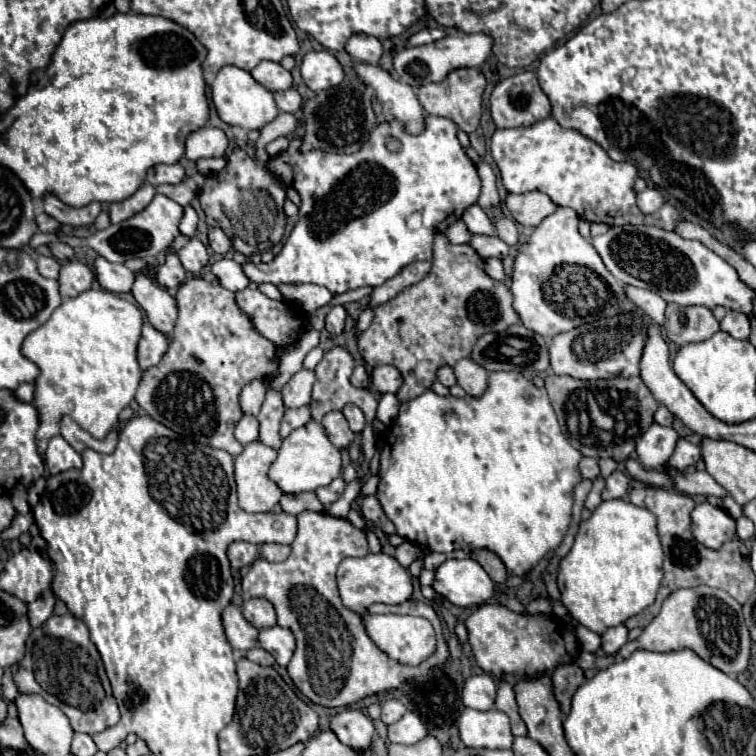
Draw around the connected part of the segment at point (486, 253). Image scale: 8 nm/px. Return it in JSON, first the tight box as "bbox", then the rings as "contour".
{"bbox":[468,234,508,258],"contour":[[[474,234],[468,242],[482,258],[500,258],[508,254],[508,246],[506,242],[502,242],[498,236],[482,236],[482,234]]]}

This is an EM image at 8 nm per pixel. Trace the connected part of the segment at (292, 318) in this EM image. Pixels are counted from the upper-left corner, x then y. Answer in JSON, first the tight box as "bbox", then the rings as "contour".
{"bbox":[236,290,304,346],"contour":[[[258,290],[236,292],[236,302],[244,314],[252,318],[254,328],[276,346],[290,342],[294,330],[304,330],[302,310],[290,302],[276,302]]]}

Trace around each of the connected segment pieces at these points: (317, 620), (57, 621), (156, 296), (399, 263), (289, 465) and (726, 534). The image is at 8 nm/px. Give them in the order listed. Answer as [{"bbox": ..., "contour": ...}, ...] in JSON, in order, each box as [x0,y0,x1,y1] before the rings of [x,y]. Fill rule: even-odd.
[{"bbox":[242,512,450,708],"contour":[[[302,512],[298,516],[298,536],[292,542],[290,556],[278,564],[270,564],[264,558],[258,558],[242,580],[242,598],[248,600],[252,596],[258,596],[270,600],[274,604],[278,624],[294,632],[298,646],[288,664],[288,674],[294,680],[296,688],[306,698],[310,698],[314,704],[320,706],[344,708],[366,696],[400,688],[406,680],[414,680],[418,676],[428,674],[434,666],[444,664],[450,656],[434,608],[418,600],[406,600],[394,606],[386,604],[370,606],[370,612],[374,614],[428,616],[428,620],[436,630],[438,648],[436,654],[426,662],[422,662],[418,668],[402,666],[396,660],[388,658],[366,636],[360,616],[342,606],[336,584],[338,564],[348,556],[366,556],[366,554],[368,554],[366,534],[354,528],[348,520],[318,512]]]},{"bbox":[14,614,120,734],"contour":[[[72,614],[50,616],[40,628],[32,630],[26,642],[26,656],[18,664],[14,682],[20,694],[40,694],[46,702],[62,708],[76,732],[96,734],[120,720],[118,704],[100,676],[100,654],[88,636],[88,628]]]},{"bbox":[132,274,178,334],"contour":[[[136,274],[132,294],[134,294],[136,302],[144,308],[150,324],[156,330],[162,330],[164,334],[170,334],[174,328],[174,322],[178,318],[176,298],[172,294],[168,294],[166,288],[154,284],[144,274]]]},{"bbox":[242,116,480,294],"contour":[[[426,116],[426,132],[420,136],[406,134],[402,124],[392,120],[376,126],[370,140],[356,154],[332,154],[322,150],[300,152],[302,138],[292,138],[290,148],[270,160],[270,170],[280,176],[286,186],[298,190],[302,198],[298,222],[292,228],[292,238],[288,238],[280,254],[270,264],[242,264],[246,276],[256,284],[318,284],[326,286],[334,294],[344,294],[362,286],[380,286],[382,282],[394,278],[394,274],[400,274],[410,262],[430,260],[432,240],[438,232],[448,228],[448,216],[450,224],[454,224],[468,206],[476,204],[480,196],[480,176],[474,162],[460,146],[456,132],[458,128],[454,122],[438,116]],[[390,136],[400,142],[398,152],[390,152],[386,148],[386,140]],[[414,212],[416,226],[408,228],[408,218]]]},{"bbox":[270,420,342,494],"contour":[[[310,420],[306,426],[294,430],[280,446],[276,462],[270,466],[270,480],[274,480],[282,492],[286,494],[300,494],[300,492],[314,492],[320,486],[328,486],[334,478],[342,472],[342,458],[340,450],[328,440],[324,426]]]},{"bbox":[692,502,736,548],"contour":[[[702,502],[692,512],[692,532],[694,532],[694,538],[700,544],[704,544],[706,548],[720,548],[724,542],[736,538],[736,522],[724,508],[718,508],[718,506],[712,506],[708,502]]]}]

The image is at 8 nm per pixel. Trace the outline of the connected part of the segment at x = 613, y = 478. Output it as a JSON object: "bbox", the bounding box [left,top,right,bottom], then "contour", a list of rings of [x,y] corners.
{"bbox":[602,472,630,500],"contour":[[[612,472],[606,478],[606,488],[602,492],[602,500],[612,500],[612,498],[624,498],[628,492],[630,478],[624,472]]]}

